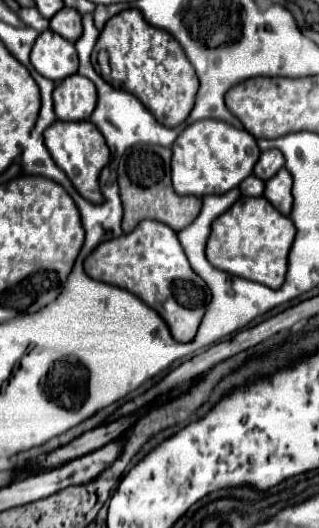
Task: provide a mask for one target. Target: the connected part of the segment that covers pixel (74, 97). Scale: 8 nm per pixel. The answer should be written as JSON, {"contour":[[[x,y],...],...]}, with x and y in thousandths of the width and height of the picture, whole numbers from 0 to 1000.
{"contour":[[[219,142],[169,169],[169,210],[194,229],[282,225],[301,206],[301,165],[276,146]]]}

